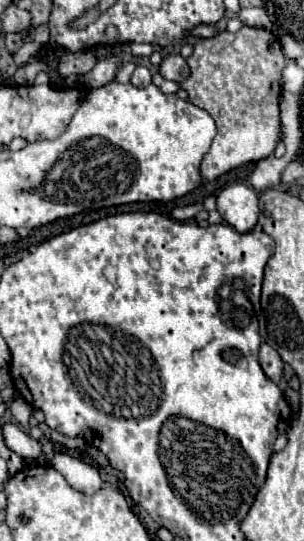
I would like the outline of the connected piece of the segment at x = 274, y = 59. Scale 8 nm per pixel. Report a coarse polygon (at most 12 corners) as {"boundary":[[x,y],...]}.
{"boundary":[[277,37],[197,41],[181,87],[219,129],[213,181],[281,139]]}

